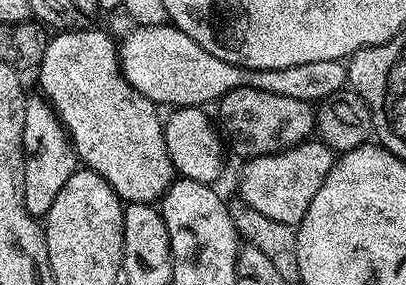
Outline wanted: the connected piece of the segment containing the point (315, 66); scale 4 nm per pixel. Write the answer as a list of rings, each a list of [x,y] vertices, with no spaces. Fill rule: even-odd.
[[[168,22],[137,25],[132,30],[120,44],[122,72],[134,89],[160,106],[202,108],[236,88],[265,90],[318,104],[343,91],[349,83],[349,67],[341,60],[324,59],[280,68],[242,68],[208,54],[195,39]]]

